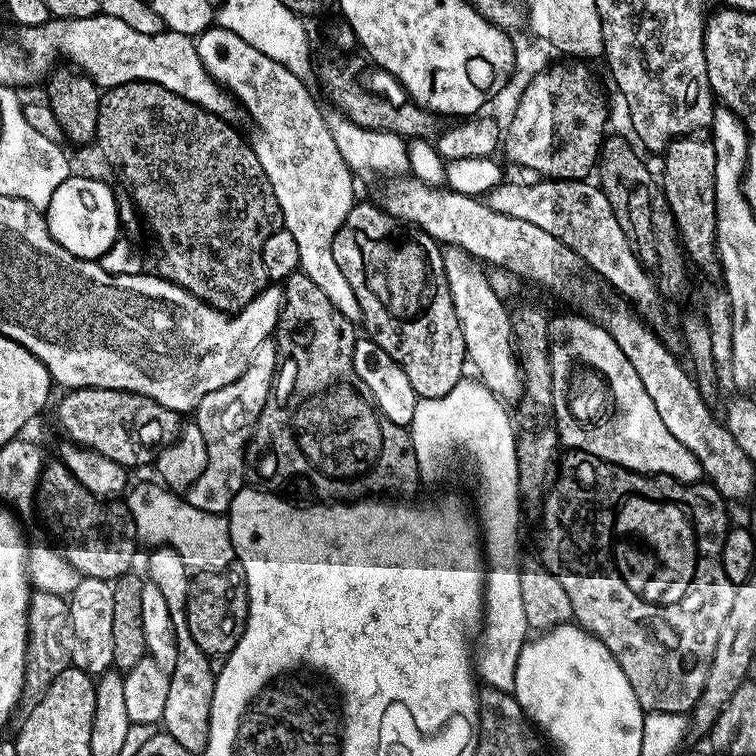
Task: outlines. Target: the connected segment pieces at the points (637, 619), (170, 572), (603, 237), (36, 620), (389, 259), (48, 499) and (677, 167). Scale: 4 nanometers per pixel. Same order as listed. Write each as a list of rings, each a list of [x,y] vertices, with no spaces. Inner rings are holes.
[[[573,450],[563,453],[558,464],[556,483],[543,501],[544,545],[540,548],[541,557],[539,556],[539,559],[545,568],[549,568],[555,574],[558,582],[562,582],[562,590],[566,590],[566,594],[570,594],[575,623],[579,624],[581,628],[585,628],[592,635],[597,636],[606,646],[606,650],[610,650],[610,654],[614,654],[618,666],[622,666],[622,674],[626,674],[626,678],[630,678],[630,686],[634,686],[634,694],[645,713],[691,713],[706,686],[706,674],[710,674],[710,662],[714,658],[714,646],[718,646],[718,634],[722,630],[722,625],[726,623],[726,617],[728,617],[736,593],[736,585],[726,574],[722,562],[724,539],[727,538],[730,531],[727,506],[729,507],[719,490],[708,482],[685,482],[673,480],[671,476],[631,472],[629,468],[624,468],[620,464],[611,464],[609,460],[603,460],[594,454]],[[631,500],[645,500],[648,503],[644,508],[644,517],[640,520],[640,533],[629,544],[620,544],[616,548],[616,523],[620,520],[619,512]]]
[[[156,546],[149,552],[152,553],[148,556],[147,583],[158,586],[162,598],[166,598],[166,606],[170,609],[170,622],[178,638],[178,662],[168,677],[170,691],[166,693],[166,710],[162,728],[170,738],[174,738],[174,742],[178,742],[178,746],[186,746],[186,750],[200,754],[203,753],[210,734],[210,706],[216,685],[214,664],[200,649],[198,642],[190,638],[188,625],[190,569],[186,566],[186,562],[182,562],[182,554],[167,546]]]
[[[544,178],[534,184],[504,180],[484,196],[485,204],[504,216],[532,222],[562,241],[576,252],[594,273],[598,272],[630,301],[639,311],[646,310],[654,318],[660,295],[655,280],[645,271],[622,230],[606,198],[604,189],[590,180],[553,180]]]
[[[33,591],[28,603],[28,649],[26,650],[26,666],[24,667],[24,685],[18,705],[21,713],[27,714],[46,698],[46,690],[62,674],[62,670],[70,667],[70,648],[60,641],[60,635],[65,635],[68,623],[68,600],[58,594],[46,594]]]
[[[357,202],[350,214],[346,214],[334,238],[334,262],[338,262],[338,270],[346,274],[346,282],[350,282],[354,298],[358,298],[360,320],[368,327],[367,335],[375,344],[382,346],[382,350],[402,366],[402,370],[406,370],[406,378],[410,378],[410,386],[414,386],[417,397],[425,400],[450,394],[465,375],[466,353],[462,326],[444,273],[441,245],[422,229],[392,217],[379,203]]]
[[[63,462],[45,463],[44,471],[40,474],[40,486],[38,489],[38,512],[42,517],[52,523],[56,532],[64,532],[68,528],[68,516],[72,519],[72,533],[68,536],[68,552],[66,558],[74,570],[78,570],[81,577],[89,576],[115,582],[120,576],[129,575],[133,571],[132,563],[136,560],[136,524],[132,521],[132,515],[128,512],[128,505],[124,502],[105,502],[103,499],[90,495],[83,486],[72,477],[71,470]]]
[[[699,135],[679,136],[667,150],[662,153],[664,160],[664,180],[662,179],[662,191],[668,210],[676,222],[676,231],[684,245],[684,253],[689,261],[706,278],[716,278],[721,275],[720,255],[716,249],[716,191],[714,190],[714,146],[711,139],[699,140]]]

